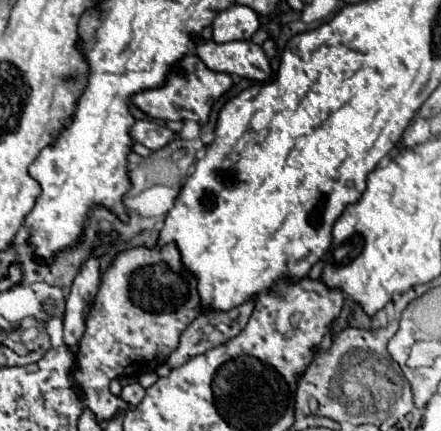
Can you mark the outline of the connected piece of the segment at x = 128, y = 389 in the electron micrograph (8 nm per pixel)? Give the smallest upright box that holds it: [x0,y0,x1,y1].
[121,381,145,407]

